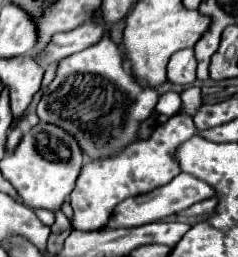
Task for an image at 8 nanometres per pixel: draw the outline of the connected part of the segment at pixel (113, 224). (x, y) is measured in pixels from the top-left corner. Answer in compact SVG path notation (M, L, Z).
M181 172L181 174L175 176L169 184L159 186L159 188L155 188L153 192L139 194L139 196L133 196L133 198L123 200L123 202L115 208L115 212L113 212L113 216L111 216L109 224L107 224L107 228L133 228L133 226L143 226L143 224L149 224L149 222L157 222L157 220L163 220L163 218L167 218L167 216L171 216L171 214L177 214L177 212L189 208L191 204L201 202L201 200L211 198L211 196L215 196L215 190L213 190L209 184L205 184L205 182L197 180L197 178L193 178L193 176L185 174L185 172Z

